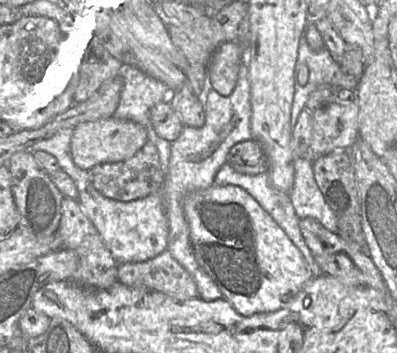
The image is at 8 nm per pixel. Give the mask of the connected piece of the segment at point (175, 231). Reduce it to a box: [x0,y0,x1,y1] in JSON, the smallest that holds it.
[162,62,252,301]

